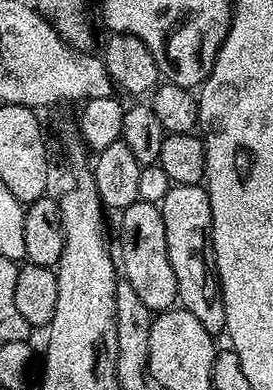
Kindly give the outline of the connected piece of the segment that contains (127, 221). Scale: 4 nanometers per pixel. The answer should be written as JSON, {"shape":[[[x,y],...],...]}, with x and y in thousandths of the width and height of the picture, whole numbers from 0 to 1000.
{"shape":[[[505,513],[484,528],[443,536],[440,554],[447,554],[440,682],[454,713],[498,744],[513,774],[527,774],[527,785],[542,785],[549,803],[619,800],[626,790],[652,779],[652,746],[645,744],[645,703],[630,703],[630,672],[615,672],[615,621],[601,600],[601,559],[593,556],[590,531],[575,523],[546,523],[524,513]]]}

